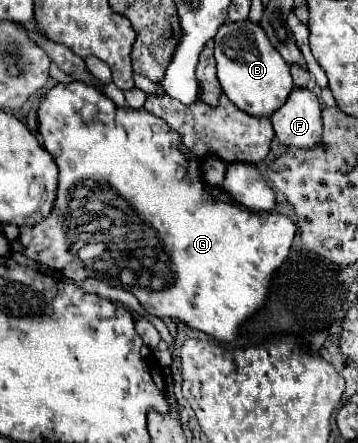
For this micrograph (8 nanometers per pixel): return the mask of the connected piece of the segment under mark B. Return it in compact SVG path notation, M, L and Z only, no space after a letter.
M249 19L239 23L225 23L219 29L215 35L215 59L223 93L231 103L253 117L271 117L293 91L289 65L269 43L265 31Z

